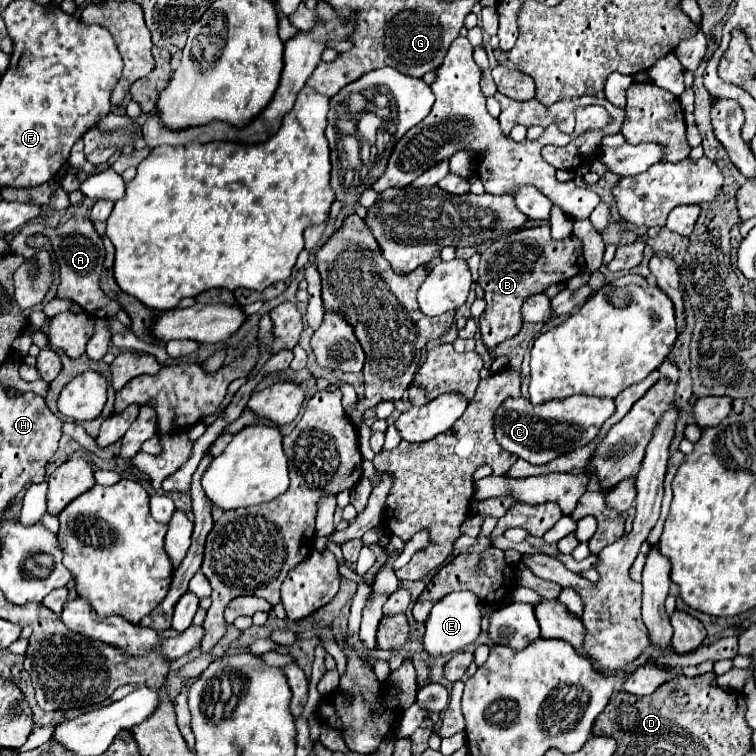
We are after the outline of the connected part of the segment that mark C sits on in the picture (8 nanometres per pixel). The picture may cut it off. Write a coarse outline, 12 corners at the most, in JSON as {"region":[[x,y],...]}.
{"region":[[508,397],[494,415],[508,453],[544,465],[584,447],[614,413],[608,397],[552,407]]}

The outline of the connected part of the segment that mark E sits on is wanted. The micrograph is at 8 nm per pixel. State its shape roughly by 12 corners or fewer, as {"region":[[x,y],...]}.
{"region":[[450,593],[430,611],[424,649],[462,651],[478,639],[482,603]]}

